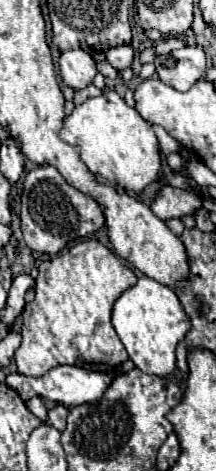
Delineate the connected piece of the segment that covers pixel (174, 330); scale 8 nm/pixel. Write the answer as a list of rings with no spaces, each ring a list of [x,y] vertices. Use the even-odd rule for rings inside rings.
[[[142,276],[134,286],[118,296],[112,308],[112,324],[116,328],[118,338],[122,340],[130,360],[146,374],[166,376],[176,368],[176,344],[190,330],[190,320],[178,300],[178,296],[158,284],[156,280]]]

